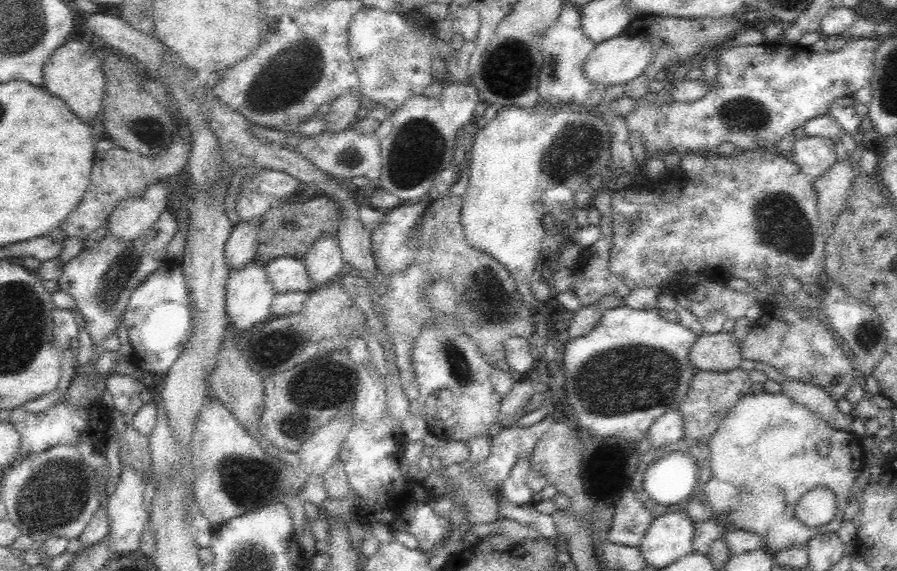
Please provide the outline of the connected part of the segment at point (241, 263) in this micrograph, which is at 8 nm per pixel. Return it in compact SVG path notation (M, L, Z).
M238 223L225 244L224 257L230 271L240 269L255 261L259 245L259 223Z

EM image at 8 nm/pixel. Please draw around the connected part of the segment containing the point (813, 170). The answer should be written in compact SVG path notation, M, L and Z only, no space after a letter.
M806 136L792 147L792 158L802 172L813 177L822 176L836 162L835 141L823 136Z

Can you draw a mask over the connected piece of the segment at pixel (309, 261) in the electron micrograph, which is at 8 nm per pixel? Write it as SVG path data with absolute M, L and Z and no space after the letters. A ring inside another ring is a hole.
M335 234L316 239L302 260L308 270L310 281L316 282L318 287L338 280L345 262Z

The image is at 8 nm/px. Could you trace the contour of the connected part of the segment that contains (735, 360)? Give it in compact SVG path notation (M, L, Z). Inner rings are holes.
M731 332L697 336L690 348L689 359L697 370L728 372L740 367L741 341Z

